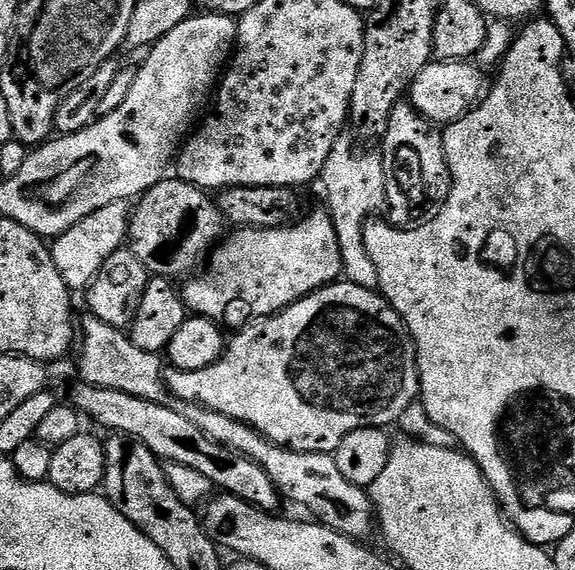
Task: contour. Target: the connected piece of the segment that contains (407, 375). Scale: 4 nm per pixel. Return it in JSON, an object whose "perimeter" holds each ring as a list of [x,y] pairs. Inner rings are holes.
{"perimeter":[[[347,282],[328,284],[319,288],[306,298],[294,302],[288,308],[276,312],[273,316],[265,316],[263,320],[254,320],[251,324],[239,329],[236,336],[227,341],[224,353],[220,355],[210,366],[202,370],[178,370],[169,367],[166,372],[166,379],[169,390],[180,399],[186,402],[200,404],[202,407],[217,411],[228,418],[238,418],[238,422],[246,422],[254,430],[267,438],[272,444],[280,448],[289,448],[295,452],[327,452],[335,453],[336,448],[354,430],[363,428],[387,429],[387,424],[395,425],[400,415],[412,404],[417,403],[420,394],[420,371],[416,365],[416,347],[412,345],[412,335],[402,322],[402,318],[394,309],[388,305],[388,301],[380,295],[379,291],[354,286]]]}

